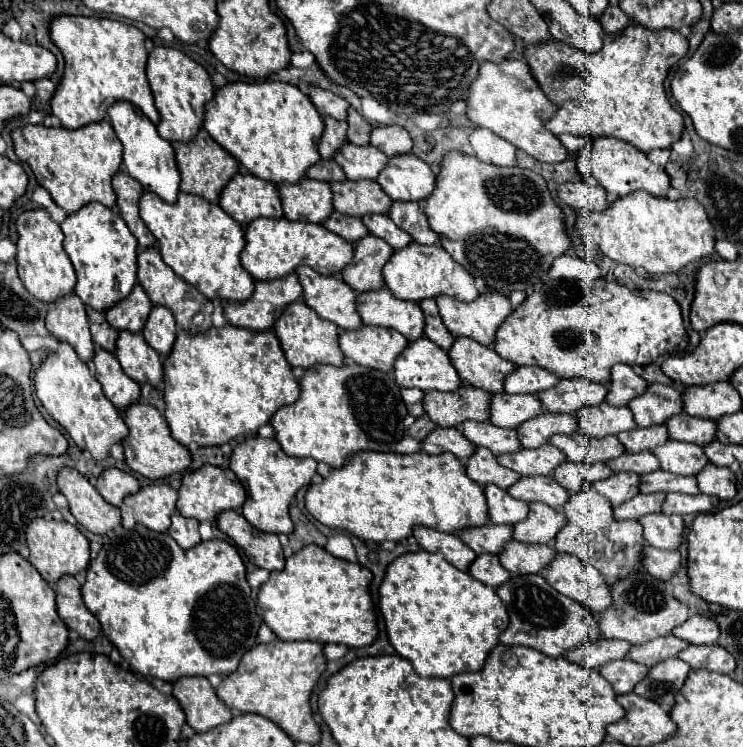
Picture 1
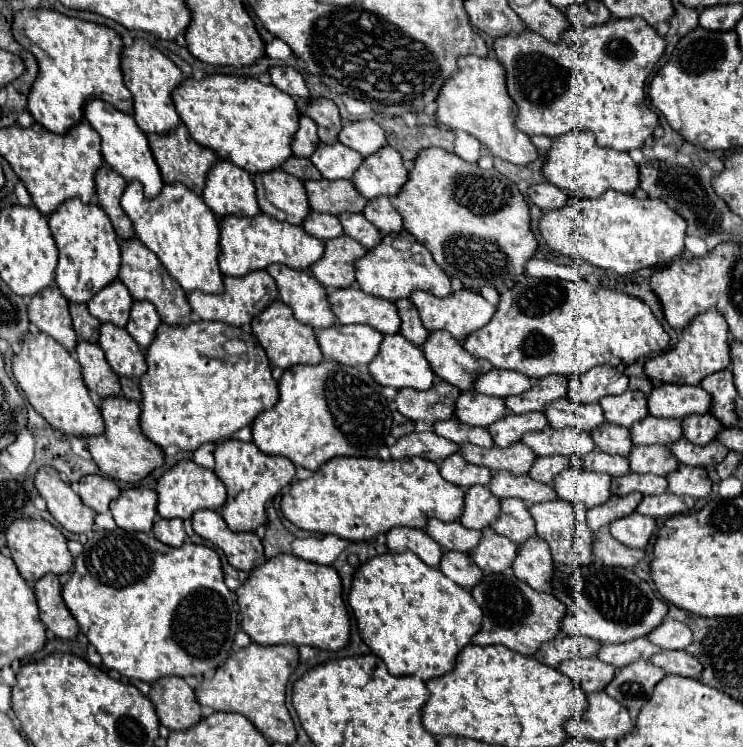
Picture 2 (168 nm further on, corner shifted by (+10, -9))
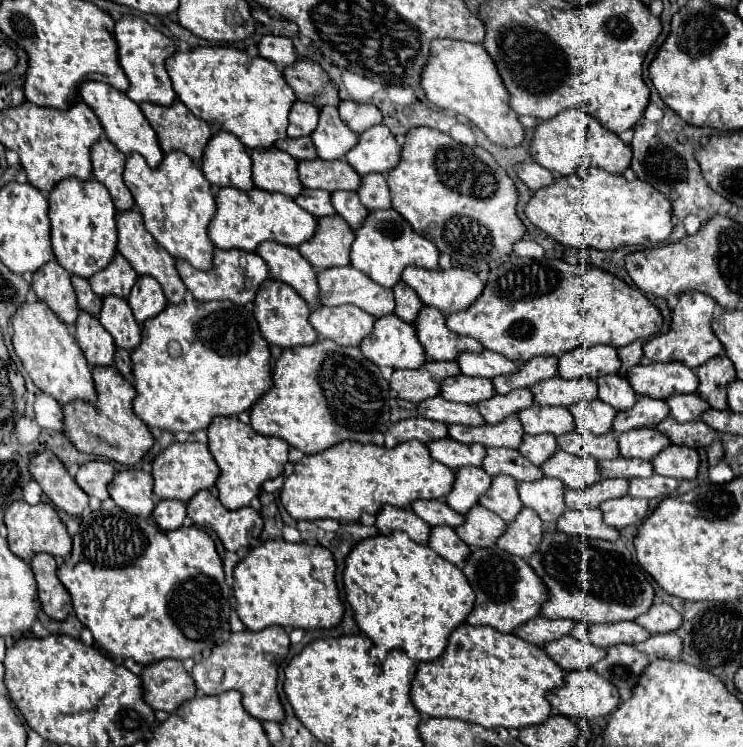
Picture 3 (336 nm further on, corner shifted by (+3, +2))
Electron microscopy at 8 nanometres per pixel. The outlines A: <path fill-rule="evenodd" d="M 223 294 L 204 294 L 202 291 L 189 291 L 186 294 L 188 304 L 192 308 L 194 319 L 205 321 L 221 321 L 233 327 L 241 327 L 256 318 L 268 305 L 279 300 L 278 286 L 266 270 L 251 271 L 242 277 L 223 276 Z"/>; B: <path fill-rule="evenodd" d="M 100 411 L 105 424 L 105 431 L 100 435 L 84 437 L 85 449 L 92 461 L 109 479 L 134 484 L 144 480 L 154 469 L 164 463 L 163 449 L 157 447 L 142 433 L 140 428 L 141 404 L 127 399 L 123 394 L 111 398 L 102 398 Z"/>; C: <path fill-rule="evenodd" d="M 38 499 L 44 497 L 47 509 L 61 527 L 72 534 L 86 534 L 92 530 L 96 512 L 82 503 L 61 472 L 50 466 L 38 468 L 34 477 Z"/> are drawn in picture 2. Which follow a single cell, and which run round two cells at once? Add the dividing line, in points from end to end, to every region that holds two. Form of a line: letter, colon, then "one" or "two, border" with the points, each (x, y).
A: one
B: one
C: one

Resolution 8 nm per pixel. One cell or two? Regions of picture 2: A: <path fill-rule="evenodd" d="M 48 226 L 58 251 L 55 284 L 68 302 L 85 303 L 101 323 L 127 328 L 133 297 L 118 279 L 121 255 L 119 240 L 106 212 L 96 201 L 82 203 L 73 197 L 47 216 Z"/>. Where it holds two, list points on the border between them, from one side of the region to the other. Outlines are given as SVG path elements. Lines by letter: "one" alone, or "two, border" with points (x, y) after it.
A: two, border (117, 278), (98, 290), (86, 303)

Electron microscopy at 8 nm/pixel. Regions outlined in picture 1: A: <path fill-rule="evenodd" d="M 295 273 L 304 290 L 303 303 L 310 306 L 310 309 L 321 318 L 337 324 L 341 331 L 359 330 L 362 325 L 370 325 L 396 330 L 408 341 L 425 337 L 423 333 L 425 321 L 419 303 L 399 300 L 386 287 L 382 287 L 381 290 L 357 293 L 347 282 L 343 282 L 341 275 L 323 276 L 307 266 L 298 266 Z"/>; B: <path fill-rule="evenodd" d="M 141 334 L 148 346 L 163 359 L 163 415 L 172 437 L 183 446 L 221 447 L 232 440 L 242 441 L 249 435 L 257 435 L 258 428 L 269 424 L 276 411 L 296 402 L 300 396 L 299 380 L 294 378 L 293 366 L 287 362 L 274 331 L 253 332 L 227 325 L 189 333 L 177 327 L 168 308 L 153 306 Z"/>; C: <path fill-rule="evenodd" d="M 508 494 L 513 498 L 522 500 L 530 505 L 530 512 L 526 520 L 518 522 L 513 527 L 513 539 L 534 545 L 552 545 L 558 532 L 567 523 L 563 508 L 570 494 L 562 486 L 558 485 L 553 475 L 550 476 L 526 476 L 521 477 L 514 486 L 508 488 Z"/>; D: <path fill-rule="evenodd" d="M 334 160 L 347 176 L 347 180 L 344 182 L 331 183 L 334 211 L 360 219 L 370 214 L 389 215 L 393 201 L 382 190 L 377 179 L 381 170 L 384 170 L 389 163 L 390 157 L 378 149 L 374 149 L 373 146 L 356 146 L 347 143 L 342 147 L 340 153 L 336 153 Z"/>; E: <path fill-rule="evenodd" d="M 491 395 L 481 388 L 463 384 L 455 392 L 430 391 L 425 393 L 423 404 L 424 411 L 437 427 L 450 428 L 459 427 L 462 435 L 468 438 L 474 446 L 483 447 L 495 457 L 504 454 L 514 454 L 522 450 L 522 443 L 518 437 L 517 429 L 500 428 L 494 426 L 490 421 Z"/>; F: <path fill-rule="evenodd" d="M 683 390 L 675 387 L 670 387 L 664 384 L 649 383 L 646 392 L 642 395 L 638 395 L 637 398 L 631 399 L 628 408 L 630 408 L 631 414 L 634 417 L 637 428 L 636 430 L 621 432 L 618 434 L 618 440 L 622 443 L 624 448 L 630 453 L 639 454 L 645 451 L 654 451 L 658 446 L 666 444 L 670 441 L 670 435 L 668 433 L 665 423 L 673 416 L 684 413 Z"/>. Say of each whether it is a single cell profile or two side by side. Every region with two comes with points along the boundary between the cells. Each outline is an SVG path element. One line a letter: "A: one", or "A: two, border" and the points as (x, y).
A: two, border (358, 293), (355, 303), (363, 324)
B: two, border (179, 329), (176, 332), (170, 353), (163, 359)
C: two, border (529, 504), (539, 501), (562, 511)
D: two, border (347, 179), (373, 179), (376, 181)
E: two, border (488, 422), (468, 419), (460, 427)
F: two, border (664, 425), (657, 424), (648, 427), (637, 427)

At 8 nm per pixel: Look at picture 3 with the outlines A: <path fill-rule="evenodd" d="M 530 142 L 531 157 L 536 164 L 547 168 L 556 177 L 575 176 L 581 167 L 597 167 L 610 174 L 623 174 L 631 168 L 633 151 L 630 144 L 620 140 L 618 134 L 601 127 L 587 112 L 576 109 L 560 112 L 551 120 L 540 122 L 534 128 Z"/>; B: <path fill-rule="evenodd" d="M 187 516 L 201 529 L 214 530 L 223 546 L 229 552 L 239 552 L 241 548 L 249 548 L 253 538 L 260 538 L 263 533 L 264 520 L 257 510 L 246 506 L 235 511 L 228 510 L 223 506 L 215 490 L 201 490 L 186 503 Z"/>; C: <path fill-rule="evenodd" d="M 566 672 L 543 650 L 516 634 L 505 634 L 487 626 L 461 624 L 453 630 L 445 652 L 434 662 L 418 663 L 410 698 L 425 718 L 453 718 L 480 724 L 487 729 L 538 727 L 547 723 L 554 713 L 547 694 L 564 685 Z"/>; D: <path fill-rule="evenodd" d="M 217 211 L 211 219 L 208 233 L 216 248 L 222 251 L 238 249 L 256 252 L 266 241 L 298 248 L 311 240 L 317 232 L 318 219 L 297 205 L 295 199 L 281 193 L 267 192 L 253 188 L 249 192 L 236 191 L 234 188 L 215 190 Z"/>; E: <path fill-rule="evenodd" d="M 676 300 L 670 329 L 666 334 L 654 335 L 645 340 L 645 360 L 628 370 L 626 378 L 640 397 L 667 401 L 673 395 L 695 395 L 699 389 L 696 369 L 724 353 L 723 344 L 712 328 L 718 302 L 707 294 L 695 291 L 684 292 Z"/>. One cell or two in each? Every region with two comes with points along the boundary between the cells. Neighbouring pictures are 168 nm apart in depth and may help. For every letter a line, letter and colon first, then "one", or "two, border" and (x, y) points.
A: one
B: one
C: one
D: one
E: two, border (645, 360), (680, 362), (694, 372)

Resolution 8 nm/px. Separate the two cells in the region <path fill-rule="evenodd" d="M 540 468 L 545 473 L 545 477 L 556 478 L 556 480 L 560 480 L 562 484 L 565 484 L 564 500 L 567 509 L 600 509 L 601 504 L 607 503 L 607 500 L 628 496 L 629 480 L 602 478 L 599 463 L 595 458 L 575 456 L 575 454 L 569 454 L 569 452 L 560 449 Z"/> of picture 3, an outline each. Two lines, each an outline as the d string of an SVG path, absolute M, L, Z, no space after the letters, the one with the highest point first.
M561 449L540 468L545 477L560 480L566 489L590 488L602 479L599 463L595 458L575 456Z
M602 478L590 488L566 489L564 500L567 509L600 509L601 504L607 503L607 500L623 498L623 496L628 496L628 492L629 480Z

